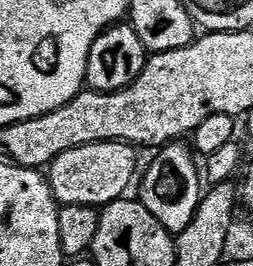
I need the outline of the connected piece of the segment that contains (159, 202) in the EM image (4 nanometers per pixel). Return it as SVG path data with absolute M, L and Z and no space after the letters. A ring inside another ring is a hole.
M184 142L165 144L153 155L156 157L153 158L152 165L145 172L143 169L142 179L139 181L140 203L144 204L146 210L150 210L150 214L154 214L154 218L158 218L160 224L173 234L184 231L192 222L202 199L202 168L200 164L196 165L197 157L193 149L189 145L188 149L186 145Z

